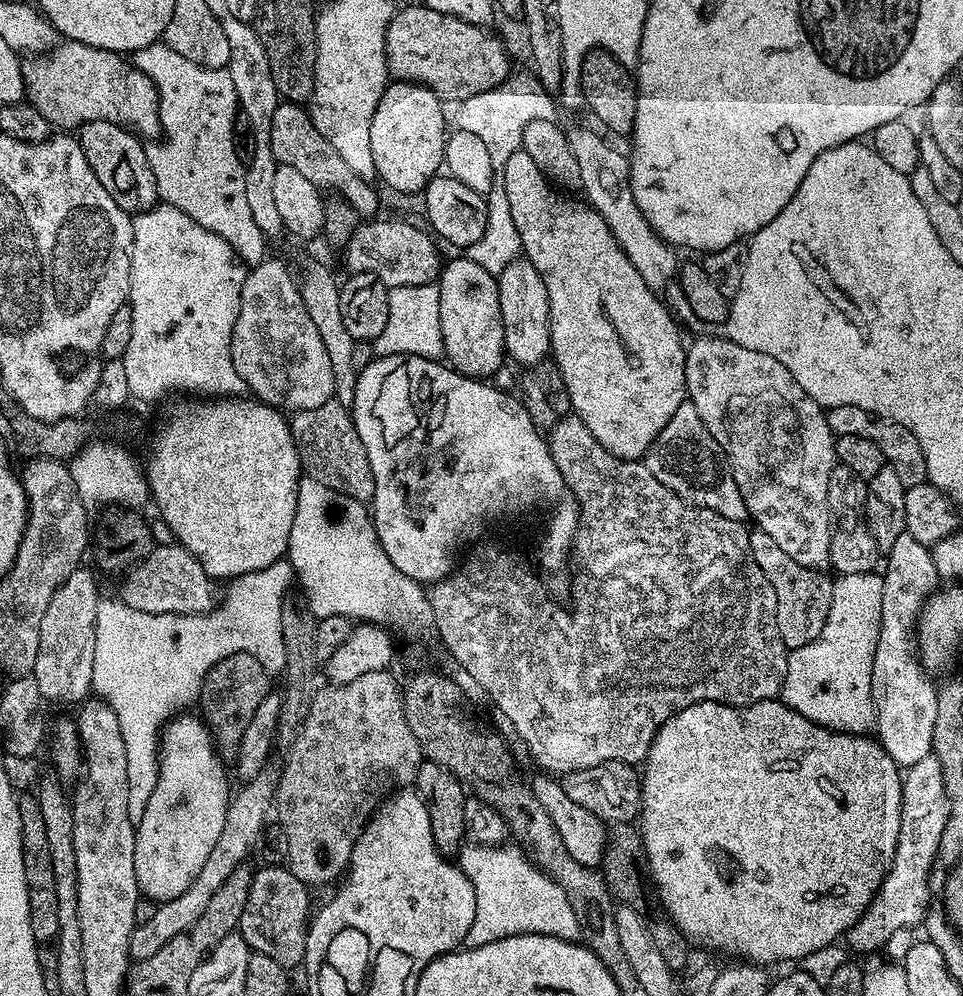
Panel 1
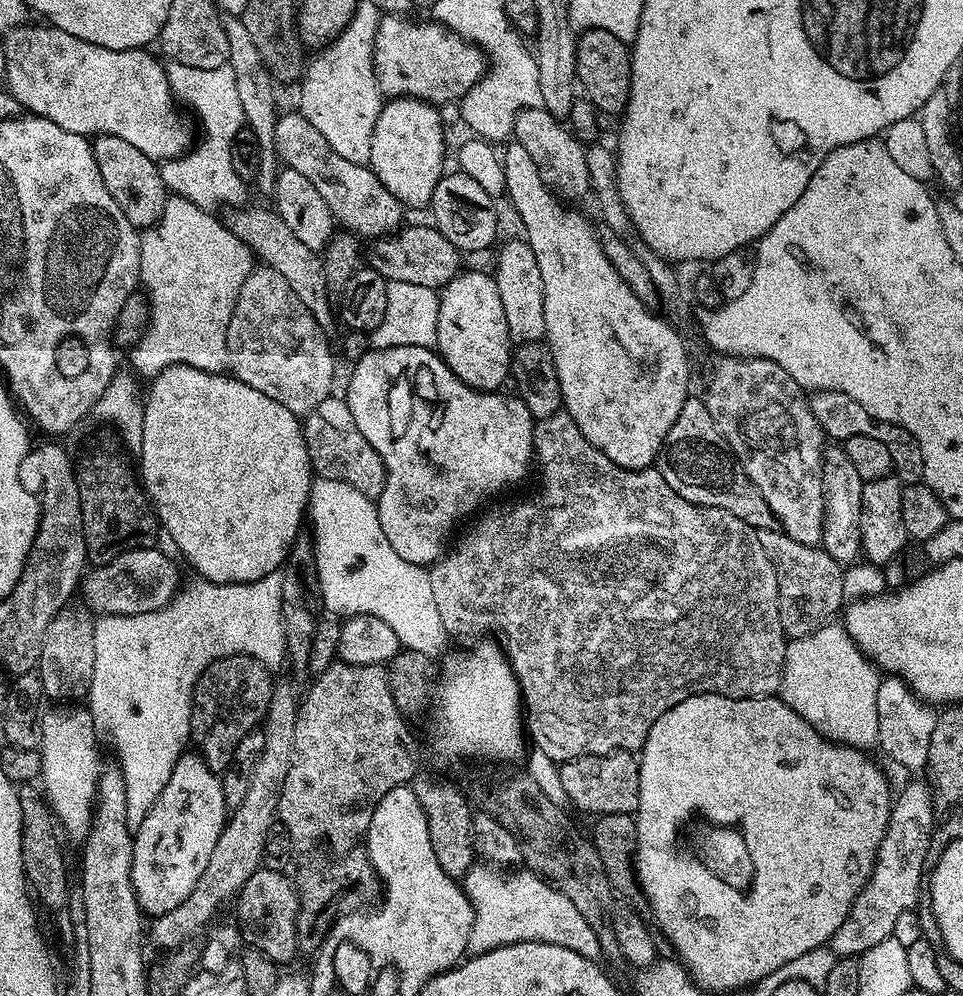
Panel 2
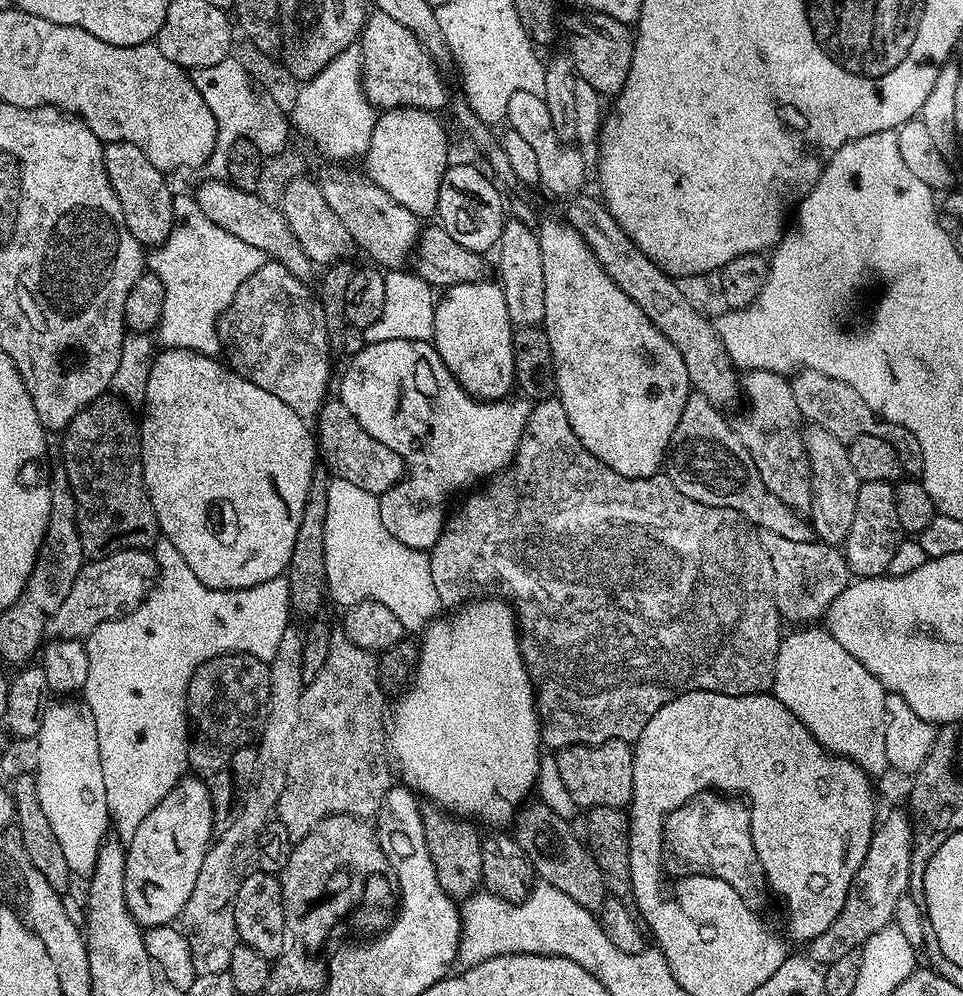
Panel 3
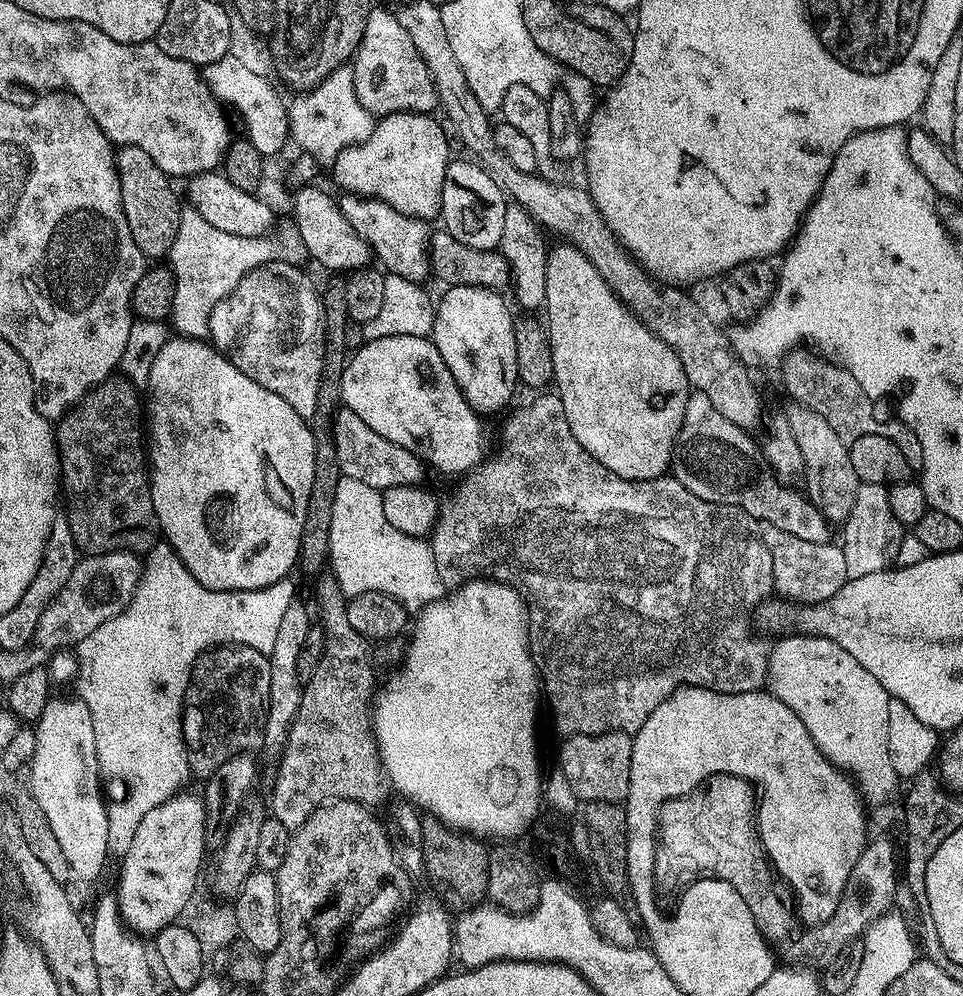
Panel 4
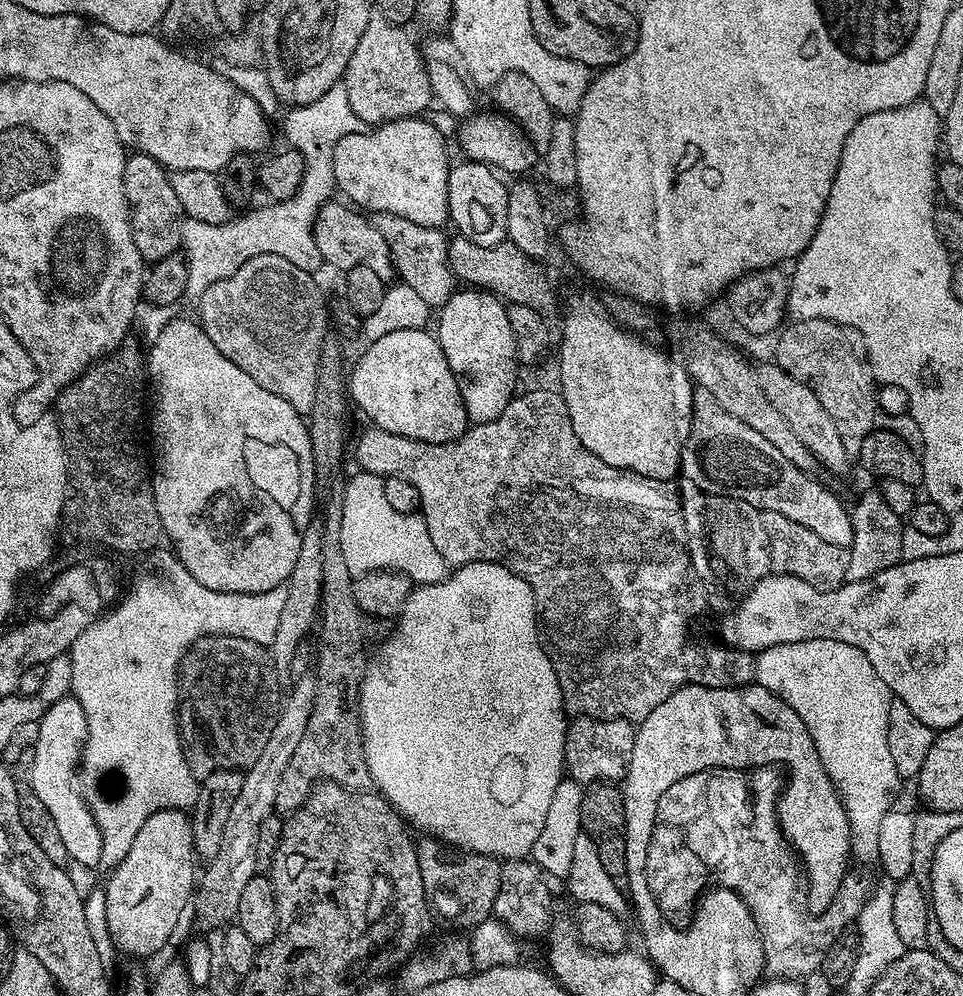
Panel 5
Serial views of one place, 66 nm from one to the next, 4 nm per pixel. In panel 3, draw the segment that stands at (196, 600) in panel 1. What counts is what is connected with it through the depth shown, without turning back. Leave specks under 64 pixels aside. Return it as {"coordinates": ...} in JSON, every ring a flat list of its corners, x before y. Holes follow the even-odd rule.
{"coordinates":[[131,548,84,562,73,586,58,610,48,617,47,635,58,640,83,641,107,620,117,620,132,612,152,591,158,575,156,557,151,551]]}

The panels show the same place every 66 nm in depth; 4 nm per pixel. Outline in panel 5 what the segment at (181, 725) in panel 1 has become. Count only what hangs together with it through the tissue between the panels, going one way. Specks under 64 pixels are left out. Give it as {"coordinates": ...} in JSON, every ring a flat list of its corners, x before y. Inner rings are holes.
{"coordinates":[[167,808,156,812,146,822,142,830,134,837,134,846,130,854,115,868,111,869,108,889,104,892,104,920,108,923,108,932,112,940,124,952,132,956,152,956,168,944,168,939,180,928,179,915,190,904,194,896,194,885,198,880,198,857,192,841,192,822,187,811]]}

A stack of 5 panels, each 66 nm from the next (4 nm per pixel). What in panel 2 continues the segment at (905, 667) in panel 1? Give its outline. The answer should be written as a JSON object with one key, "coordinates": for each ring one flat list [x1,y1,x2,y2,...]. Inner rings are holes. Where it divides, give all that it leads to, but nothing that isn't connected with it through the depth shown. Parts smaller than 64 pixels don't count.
{"coordinates":[[885,675,878,686,878,748,904,768,923,769,930,754,930,734,938,712,915,696,897,676]]}

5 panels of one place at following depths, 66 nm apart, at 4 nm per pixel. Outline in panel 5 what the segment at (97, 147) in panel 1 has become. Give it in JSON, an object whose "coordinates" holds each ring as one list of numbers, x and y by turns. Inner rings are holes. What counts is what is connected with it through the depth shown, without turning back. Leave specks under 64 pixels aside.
{"coordinates":[[133,151,126,162,124,185,134,246,138,246,138,254,144,259,145,265,151,266,162,258,177,255,182,248,180,239,186,217,182,210,182,202,178,202,178,194,174,194,169,169,146,153]]}

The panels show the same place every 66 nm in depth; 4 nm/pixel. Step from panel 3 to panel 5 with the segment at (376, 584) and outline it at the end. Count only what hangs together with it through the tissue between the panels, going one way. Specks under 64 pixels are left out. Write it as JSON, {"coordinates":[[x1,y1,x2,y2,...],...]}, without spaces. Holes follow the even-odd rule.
{"coordinates":[[356,470,349,478,344,497,340,500,338,531,342,558,346,558,346,566,353,577,391,570,403,572,413,585,419,586,436,584,450,571,450,565,438,552,438,546,434,546,434,538,430,538,430,530,423,515,394,510,394,506,386,502,381,477,373,472]]}

